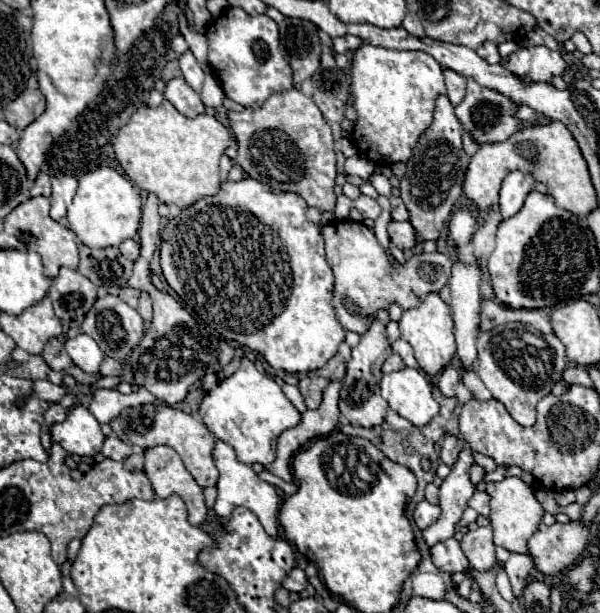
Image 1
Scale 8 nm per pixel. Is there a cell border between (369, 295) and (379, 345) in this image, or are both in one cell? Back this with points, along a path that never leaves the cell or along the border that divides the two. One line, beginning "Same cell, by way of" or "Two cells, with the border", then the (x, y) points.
Two cells, with the border (361, 335), (365, 334), (369, 330), (372, 320), (374, 319), (374, 316), (376, 315), (376, 312), (379, 309), (388, 309)

